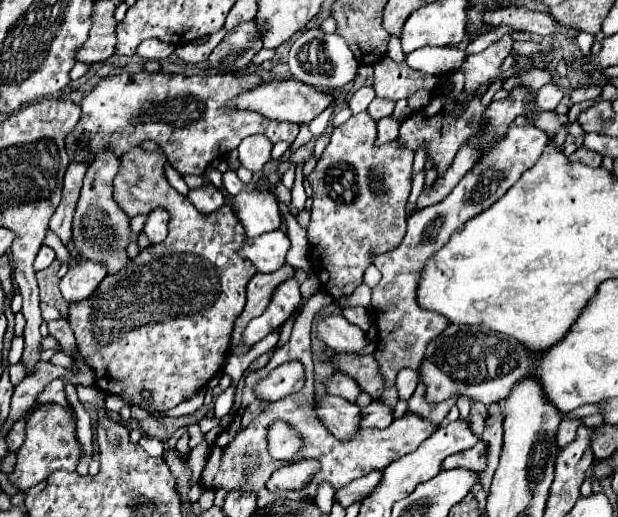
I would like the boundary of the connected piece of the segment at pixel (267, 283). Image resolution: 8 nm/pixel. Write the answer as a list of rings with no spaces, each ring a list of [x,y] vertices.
[[[284,264],[282,268],[278,268],[276,272],[270,272],[270,274],[260,274],[260,272],[254,274],[254,278],[248,282],[248,288],[246,288],[248,300],[246,300],[244,312],[234,322],[232,346],[238,346],[238,342],[242,338],[242,330],[246,328],[246,324],[266,310],[268,298],[272,298],[272,292],[278,286],[278,282],[284,282],[290,276],[294,276],[294,268],[290,264]]]

